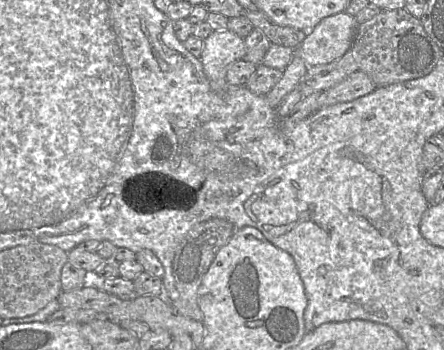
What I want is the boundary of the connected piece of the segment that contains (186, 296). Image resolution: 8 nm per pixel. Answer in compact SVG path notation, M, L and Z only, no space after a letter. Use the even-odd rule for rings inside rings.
M211 218L195 225L176 248L172 267L178 298L171 304L181 315L195 321L203 321L204 316L198 305L198 288L216 254L229 242L235 231L235 226L228 220Z

